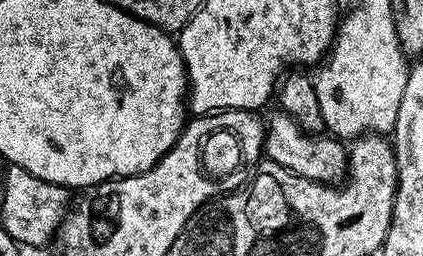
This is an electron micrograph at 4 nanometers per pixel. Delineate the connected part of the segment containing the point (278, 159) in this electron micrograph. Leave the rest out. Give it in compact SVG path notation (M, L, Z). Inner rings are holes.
M277 109L274 112L265 123L264 154L270 159L268 162L316 183L340 184L351 167L346 144L328 133L309 135L286 111Z

